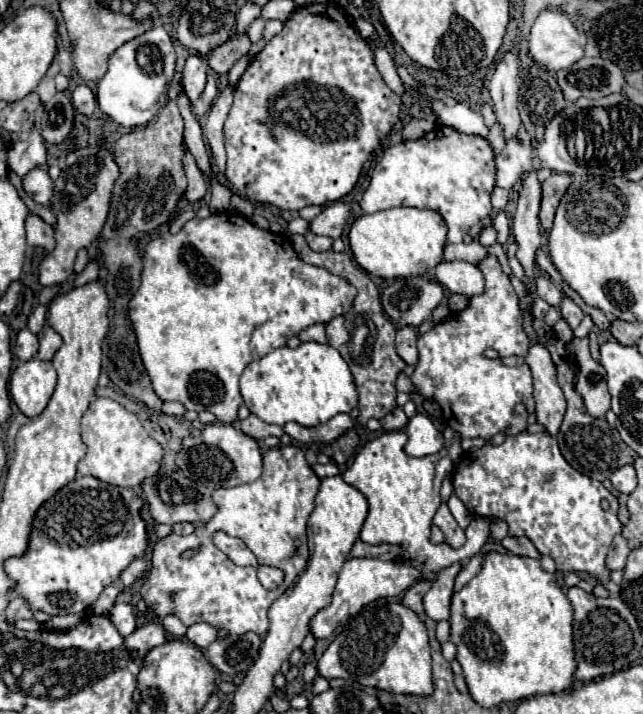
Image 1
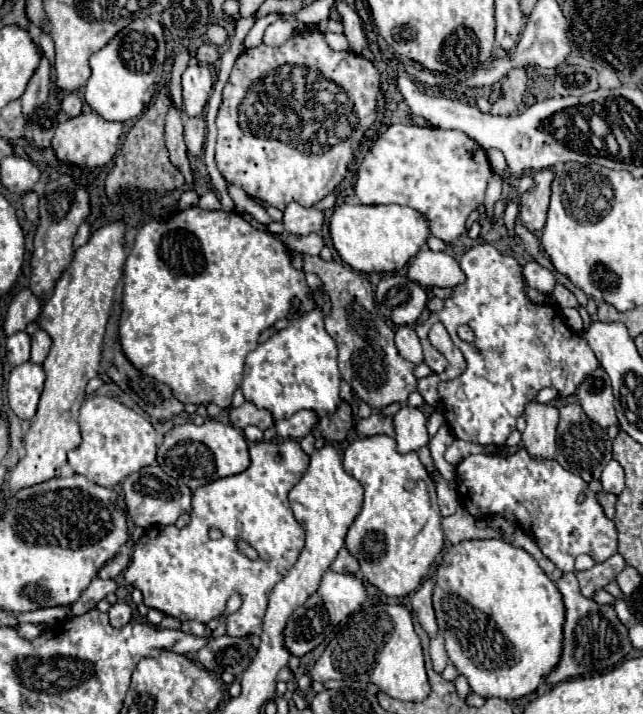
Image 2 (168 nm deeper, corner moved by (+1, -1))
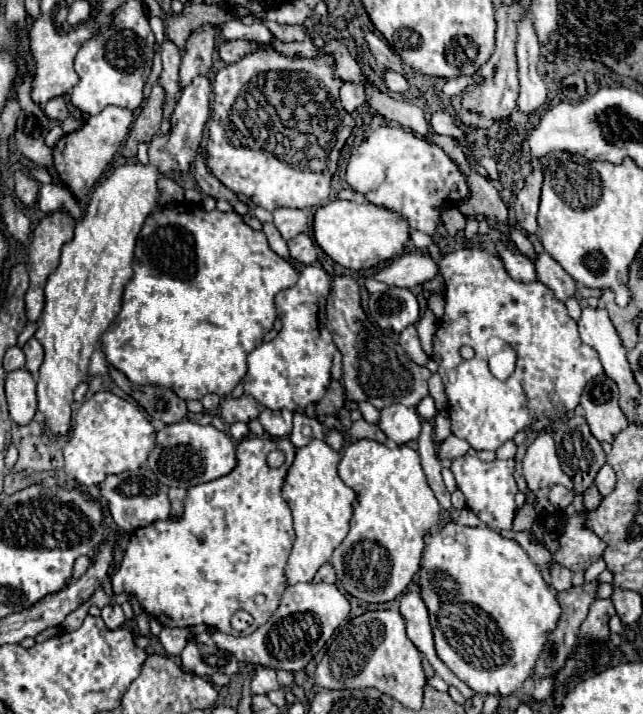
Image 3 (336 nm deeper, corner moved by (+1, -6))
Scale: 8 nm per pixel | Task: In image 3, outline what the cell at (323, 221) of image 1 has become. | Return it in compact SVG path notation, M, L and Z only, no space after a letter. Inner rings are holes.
M277 208L273 210L273 224L281 236L289 240L307 230L307 214L297 208Z

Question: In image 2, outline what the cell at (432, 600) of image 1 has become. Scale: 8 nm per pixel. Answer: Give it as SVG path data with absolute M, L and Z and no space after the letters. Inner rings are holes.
M427 579L411 597L411 607L417 613L419 623L429 633L429 637L435 637L437 633L437 619L433 611L433 587L435 587L435 579Z

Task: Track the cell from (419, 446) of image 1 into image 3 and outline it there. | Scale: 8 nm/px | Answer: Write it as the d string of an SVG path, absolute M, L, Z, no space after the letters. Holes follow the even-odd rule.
M393 404L393 406L383 408L379 412L377 426L395 444L403 444L403 442L415 440L417 434L421 432L419 414L413 408L407 408L407 406L401 406L401 404Z

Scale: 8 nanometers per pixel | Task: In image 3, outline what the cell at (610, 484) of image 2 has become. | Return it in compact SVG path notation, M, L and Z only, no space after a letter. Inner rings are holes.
M605 464L605 466L597 472L597 476L595 476L595 486L599 488L599 492L601 492L603 496L607 496L607 494L613 490L615 482L617 482L617 478L615 478L615 472L613 472L613 468L611 468L609 464Z

